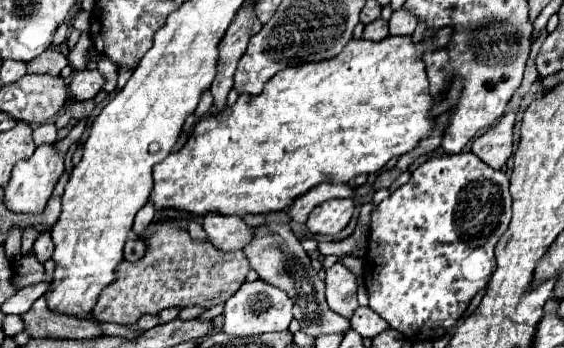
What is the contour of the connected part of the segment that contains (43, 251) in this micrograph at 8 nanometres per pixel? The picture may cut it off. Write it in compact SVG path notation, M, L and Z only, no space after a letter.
M48 231L42 233L42 235L36 239L36 243L34 243L34 253L36 253L36 259L38 259L40 263L44 263L46 259L52 257L52 253L54 253L54 243L52 243L52 237L50 237Z

